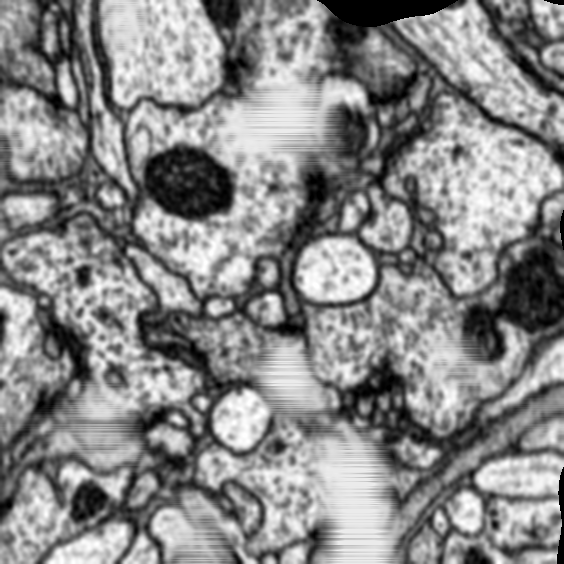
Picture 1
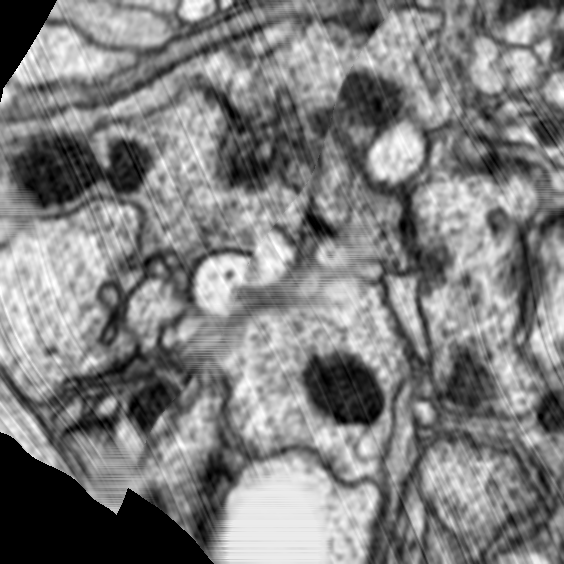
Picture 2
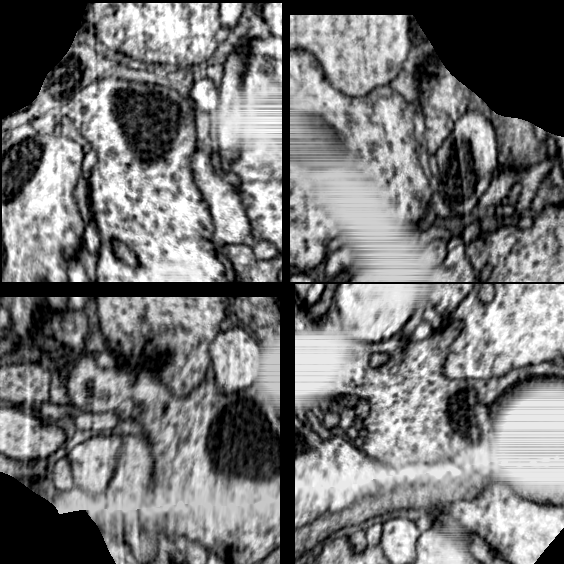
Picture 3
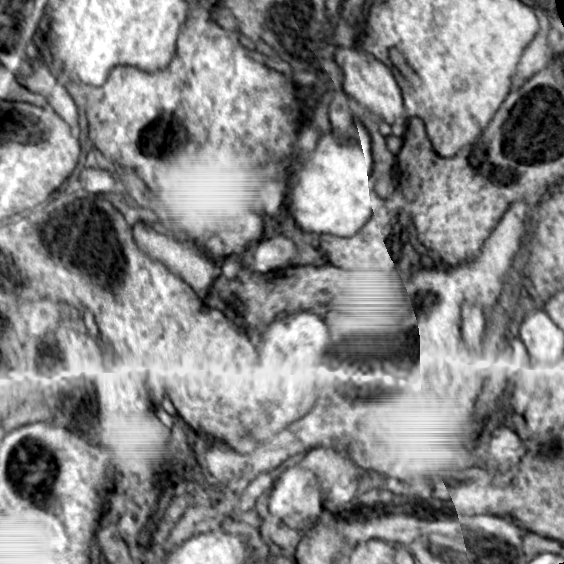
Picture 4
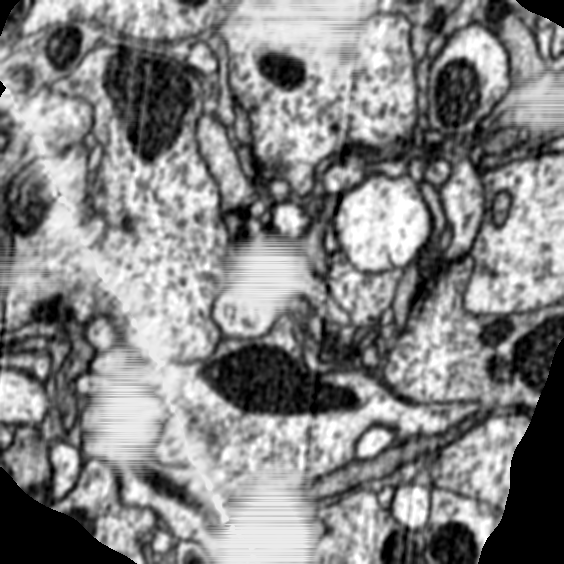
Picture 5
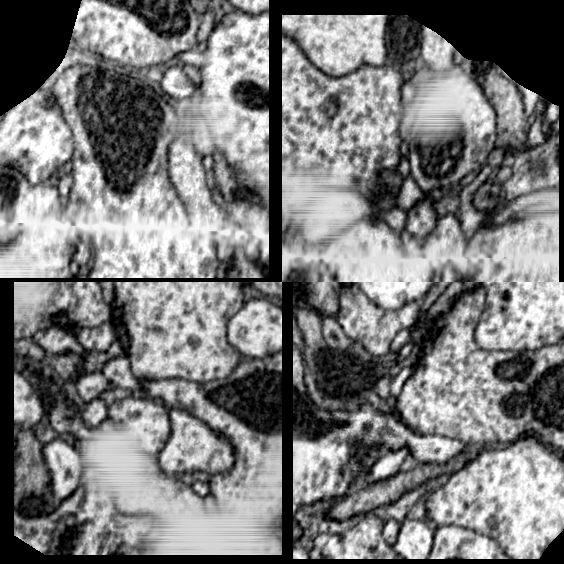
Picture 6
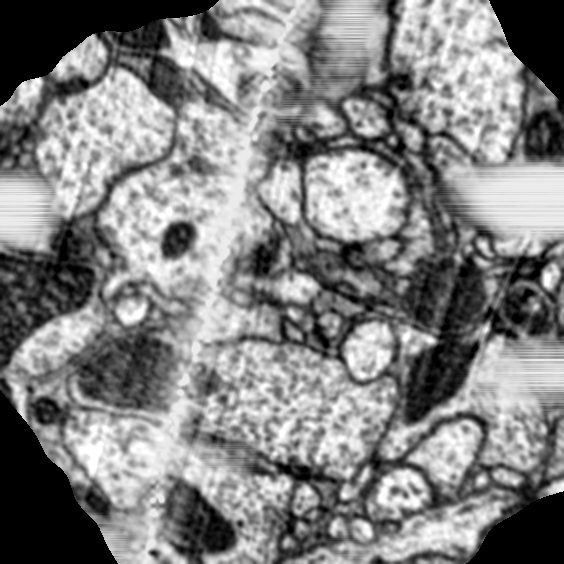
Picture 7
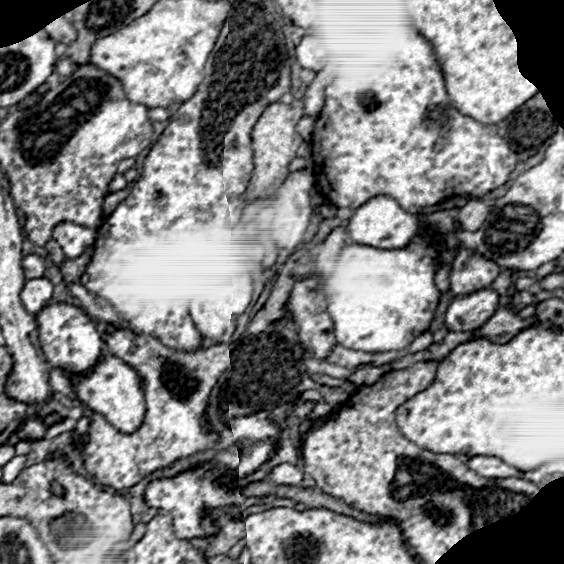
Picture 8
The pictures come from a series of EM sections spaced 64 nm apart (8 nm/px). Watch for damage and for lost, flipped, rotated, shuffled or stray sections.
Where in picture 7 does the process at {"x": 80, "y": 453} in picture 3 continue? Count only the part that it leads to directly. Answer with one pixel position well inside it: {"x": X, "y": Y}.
{"x": 401, "y": 492}

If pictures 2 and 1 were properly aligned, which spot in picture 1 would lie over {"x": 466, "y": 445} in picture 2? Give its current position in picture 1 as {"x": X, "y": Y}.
{"x": 49, "y": 183}

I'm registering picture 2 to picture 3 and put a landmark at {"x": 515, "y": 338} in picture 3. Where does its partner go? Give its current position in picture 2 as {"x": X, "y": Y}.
{"x": 73, "y": 246}

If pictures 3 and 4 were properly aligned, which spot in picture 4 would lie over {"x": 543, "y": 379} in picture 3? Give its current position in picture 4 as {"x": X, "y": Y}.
{"x": 522, "y": 102}

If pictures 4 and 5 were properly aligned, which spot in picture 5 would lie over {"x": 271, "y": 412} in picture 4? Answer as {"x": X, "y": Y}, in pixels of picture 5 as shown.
{"x": 163, "y": 333}

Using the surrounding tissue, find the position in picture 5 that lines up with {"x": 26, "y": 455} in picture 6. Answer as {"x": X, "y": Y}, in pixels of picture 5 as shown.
{"x": 23, "y": 452}

